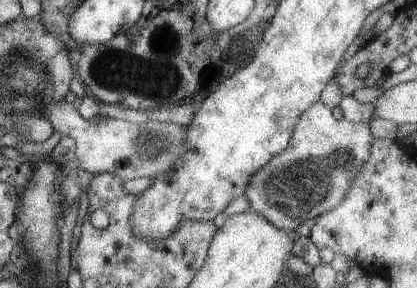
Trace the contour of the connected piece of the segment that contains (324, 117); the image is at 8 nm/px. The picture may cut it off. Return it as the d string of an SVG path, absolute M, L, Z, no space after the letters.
M322 101L314 103L299 119L286 150L270 159L248 181L248 189L244 196L250 201L250 210L264 215L264 219L268 219L276 227L290 231L338 207L350 191L352 179L356 179L360 167L370 159L373 138L370 123L352 123L346 118L338 120L332 114L332 108Z

